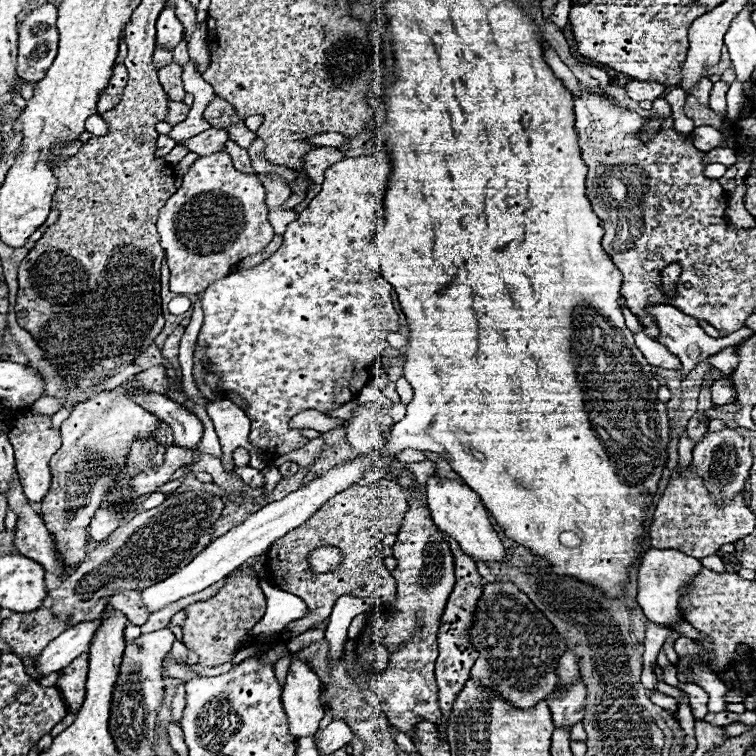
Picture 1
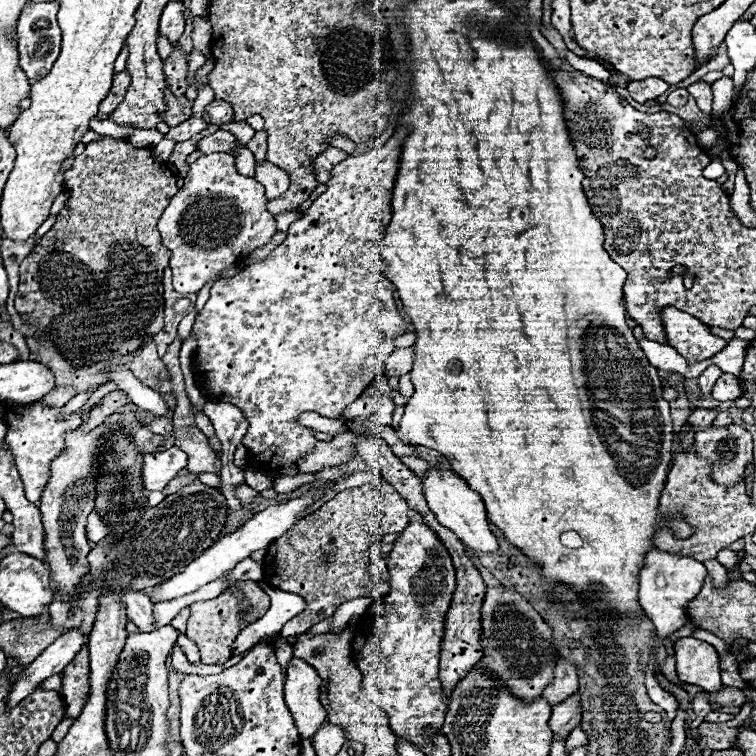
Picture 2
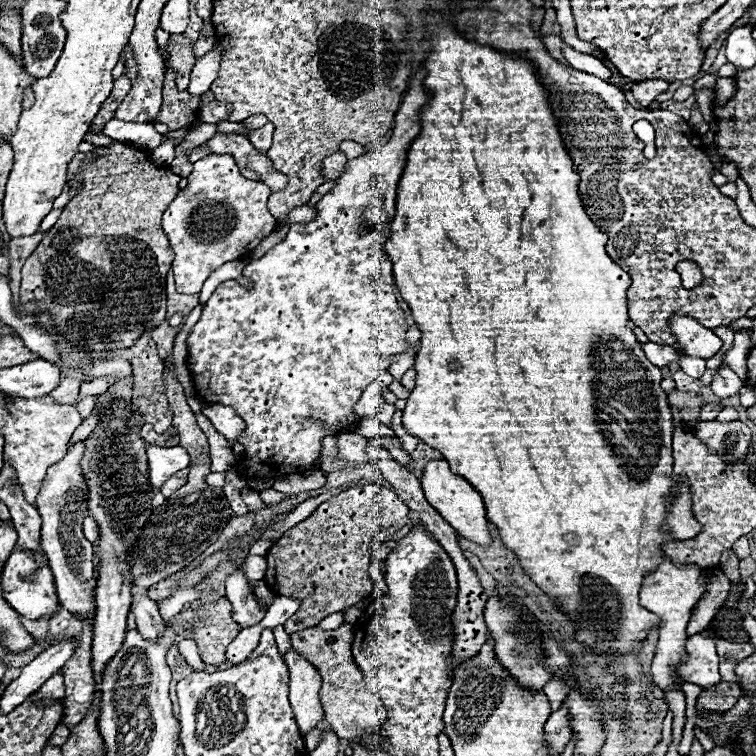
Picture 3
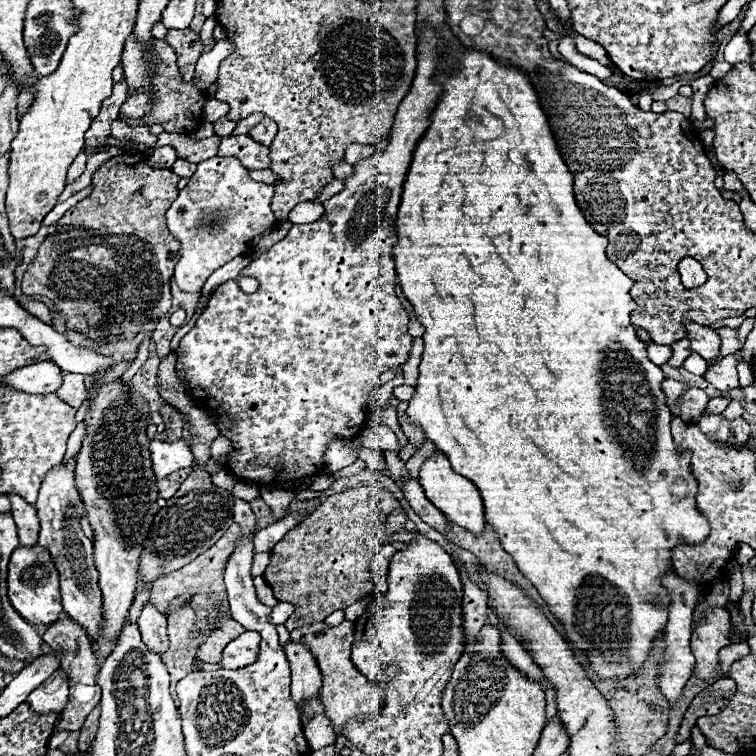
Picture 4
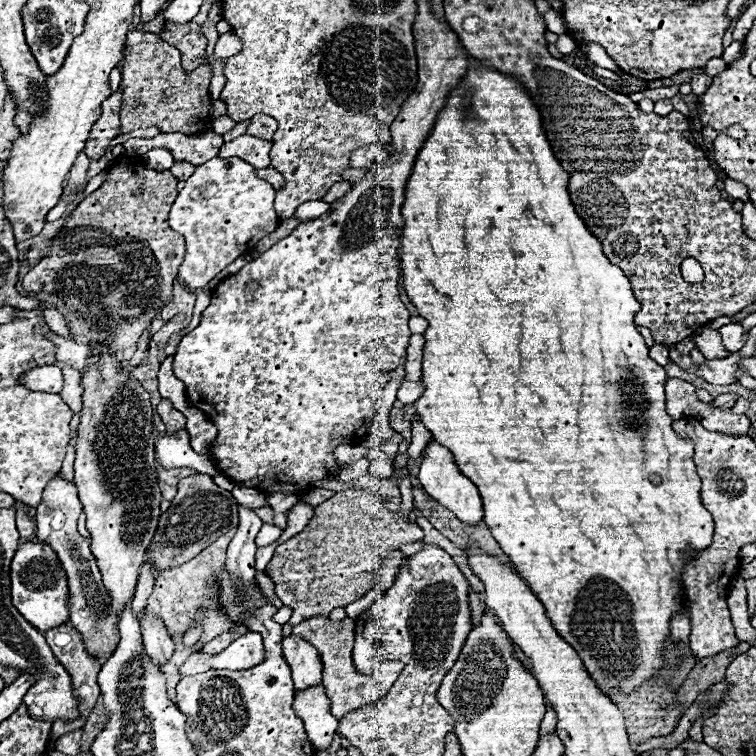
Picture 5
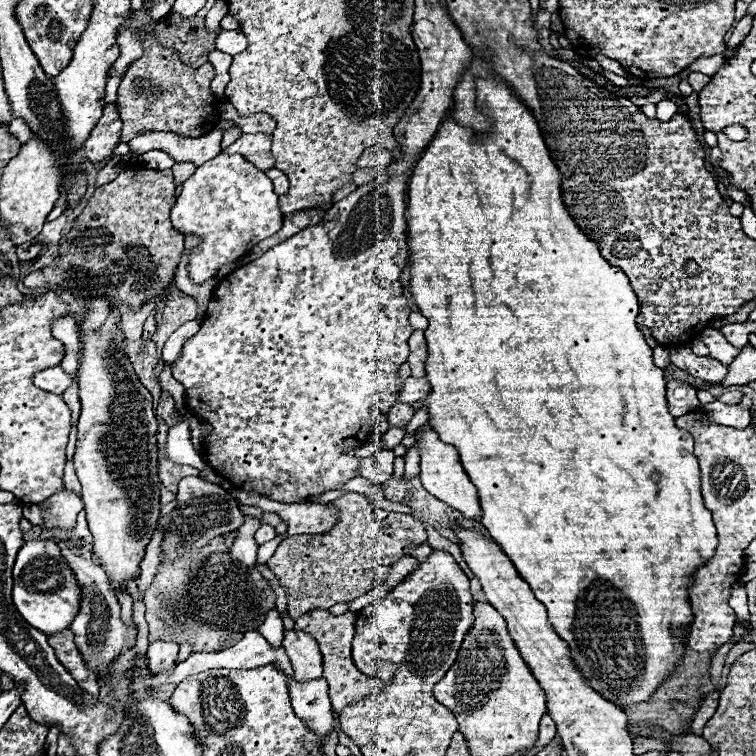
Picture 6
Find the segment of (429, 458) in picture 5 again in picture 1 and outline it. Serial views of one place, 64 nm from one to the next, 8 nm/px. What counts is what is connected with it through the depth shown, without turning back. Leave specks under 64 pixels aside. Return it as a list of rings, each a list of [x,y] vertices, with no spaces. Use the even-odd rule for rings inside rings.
[[[430,478],[426,482],[426,498],[428,498],[428,506],[432,512],[434,524],[444,534],[454,538],[464,554],[472,556],[478,562],[506,560],[506,550],[502,546],[502,540],[496,534],[496,530],[492,528],[492,524],[488,520],[488,512],[482,504],[480,496],[476,492],[472,492],[466,484],[454,482],[448,478]]]

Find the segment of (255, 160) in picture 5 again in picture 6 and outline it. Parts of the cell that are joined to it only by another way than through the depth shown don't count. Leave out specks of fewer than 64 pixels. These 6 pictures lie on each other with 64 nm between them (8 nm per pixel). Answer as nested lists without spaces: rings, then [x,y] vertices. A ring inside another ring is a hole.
[[[242,134],[234,144],[224,148],[222,152],[240,152],[248,162],[256,164],[260,170],[268,170],[274,166],[274,156],[270,154],[272,136],[268,134]]]

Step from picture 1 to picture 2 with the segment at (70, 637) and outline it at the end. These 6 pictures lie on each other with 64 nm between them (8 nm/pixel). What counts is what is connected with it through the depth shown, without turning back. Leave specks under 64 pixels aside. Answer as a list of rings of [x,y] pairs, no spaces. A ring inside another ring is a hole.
[[[80,628],[64,632],[60,638],[56,638],[28,668],[22,670],[8,696],[8,708],[14,708],[20,700],[24,700],[24,696],[28,696],[28,692],[34,692],[34,688],[40,686],[48,676],[60,674],[64,666],[68,666],[80,652],[84,640],[86,636]]]

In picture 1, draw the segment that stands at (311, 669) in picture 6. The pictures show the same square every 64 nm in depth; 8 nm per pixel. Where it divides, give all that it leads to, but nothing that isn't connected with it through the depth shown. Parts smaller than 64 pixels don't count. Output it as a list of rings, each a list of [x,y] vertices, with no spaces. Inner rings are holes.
[[[304,662],[290,664],[286,684],[282,688],[284,712],[288,722],[288,732],[296,738],[314,736],[318,724],[324,716],[324,706],[320,702],[322,682]]]

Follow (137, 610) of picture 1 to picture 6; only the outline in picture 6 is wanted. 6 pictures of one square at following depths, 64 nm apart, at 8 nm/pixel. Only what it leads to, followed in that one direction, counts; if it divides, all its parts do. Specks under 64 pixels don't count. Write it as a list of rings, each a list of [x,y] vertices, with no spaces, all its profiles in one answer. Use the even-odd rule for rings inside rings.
[[[154,640],[148,646],[146,658],[148,658],[148,666],[154,674],[160,674],[164,670],[168,670],[174,660],[178,656],[178,644],[176,642],[166,642],[166,640]]]

